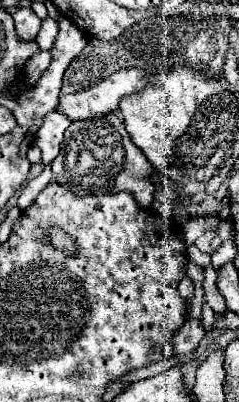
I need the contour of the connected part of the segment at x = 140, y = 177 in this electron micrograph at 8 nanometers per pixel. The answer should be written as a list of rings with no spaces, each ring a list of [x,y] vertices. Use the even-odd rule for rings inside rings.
[[[109,113],[107,117],[93,117],[89,121],[73,121],[65,131],[61,151],[53,161],[55,181],[75,195],[87,197],[129,191],[135,195],[141,207],[149,207],[153,201],[151,169],[153,165],[145,159],[143,151],[131,143],[123,127],[123,119],[117,113]]]

